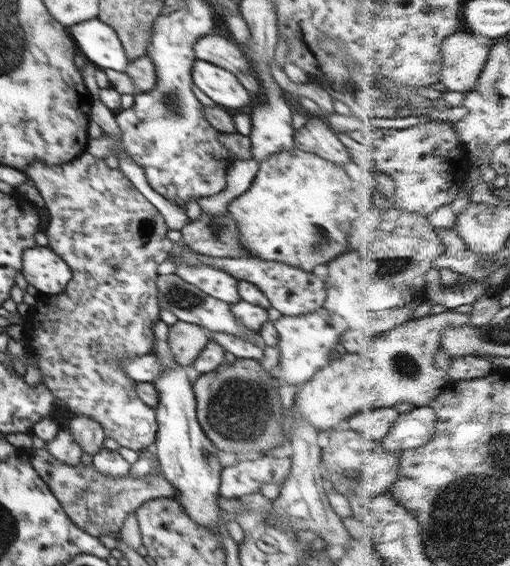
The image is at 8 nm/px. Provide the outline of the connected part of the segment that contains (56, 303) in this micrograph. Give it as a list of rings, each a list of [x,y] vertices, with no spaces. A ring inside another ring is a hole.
[[[85,151],[80,156],[61,165],[47,165],[41,161],[33,161],[23,172],[29,179],[33,180],[33,185],[35,185],[43,199],[45,199],[45,207],[49,211],[49,223],[47,223],[47,230],[45,231],[45,234],[49,237],[49,248],[53,249],[61,259],[65,259],[67,265],[73,267],[73,279],[71,279],[71,283],[67,287],[69,291],[65,289],[59,295],[39,293],[36,296],[36,303],[31,307],[31,311],[28,317],[25,318],[25,323],[23,323],[25,329],[24,340],[29,350],[37,356],[38,368],[42,373],[44,385],[55,395],[59,403],[67,405],[77,416],[91,416],[93,420],[103,426],[105,437],[115,439],[121,447],[127,447],[127,449],[133,449],[140,453],[155,443],[158,430],[157,417],[154,408],[145,405],[137,397],[134,389],[136,383],[127,377],[127,373],[123,373],[121,360],[127,356],[141,356],[151,353],[153,340],[155,340],[152,333],[152,326],[159,321],[158,317],[160,314],[158,307],[159,293],[156,285],[156,280],[159,276],[156,269],[162,262],[171,257],[171,251],[175,249],[175,243],[167,238],[168,227],[159,210],[148,199],[145,199],[145,196],[138,189],[135,189],[131,180],[125,176],[120,168],[112,169],[105,164],[103,158],[95,157],[93,154]]]

